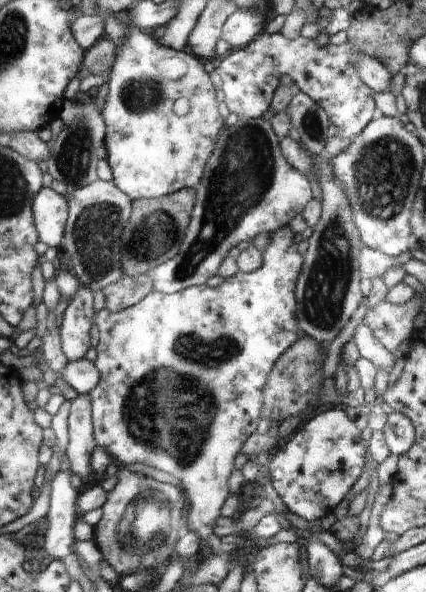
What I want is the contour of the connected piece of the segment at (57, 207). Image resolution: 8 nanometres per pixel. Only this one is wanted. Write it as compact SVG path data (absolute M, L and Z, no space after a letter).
M50 187L39 190L38 197L35 198L35 223L40 241L47 247L60 249L67 218L66 199Z

